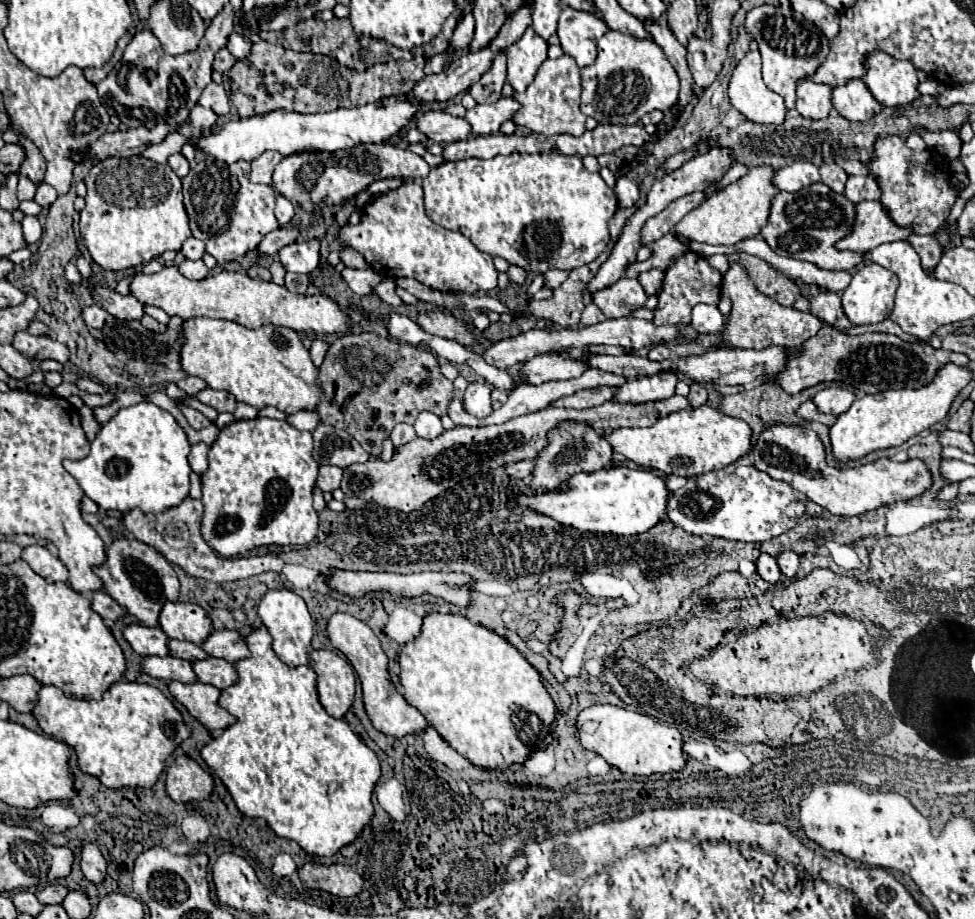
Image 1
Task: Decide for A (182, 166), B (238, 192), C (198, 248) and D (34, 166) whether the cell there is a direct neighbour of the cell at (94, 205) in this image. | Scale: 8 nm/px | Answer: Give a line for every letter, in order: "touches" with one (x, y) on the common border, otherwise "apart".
A: touches (173, 170)
B: touches (184, 207)
C: touches (184, 242)
D: apart

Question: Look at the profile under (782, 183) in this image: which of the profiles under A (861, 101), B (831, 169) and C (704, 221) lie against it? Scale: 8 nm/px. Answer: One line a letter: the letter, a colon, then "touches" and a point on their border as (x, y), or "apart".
A: apart
B: touches (818, 172)
C: touches (772, 182)

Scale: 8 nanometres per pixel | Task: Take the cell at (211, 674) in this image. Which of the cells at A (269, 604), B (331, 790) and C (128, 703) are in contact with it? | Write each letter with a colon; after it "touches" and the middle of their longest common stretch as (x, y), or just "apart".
A: apart
B: touches (236, 678)
C: apart

